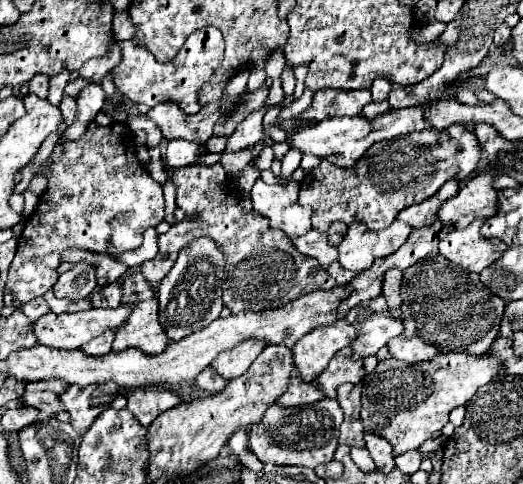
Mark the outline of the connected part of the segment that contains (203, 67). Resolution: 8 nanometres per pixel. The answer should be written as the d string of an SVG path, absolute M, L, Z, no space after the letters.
M203 27L197 29L185 45L181 47L179 55L169 63L157 63L155 57L145 51L145 47L137 47L131 41L123 41L123 61L119 67L115 67L111 73L115 75L115 85L125 97L133 103L145 103L149 107L155 107L159 103L177 103L185 115L195 115L201 111L201 105L197 101L197 91L213 75L215 67L221 63L223 55L223 35L215 27Z

